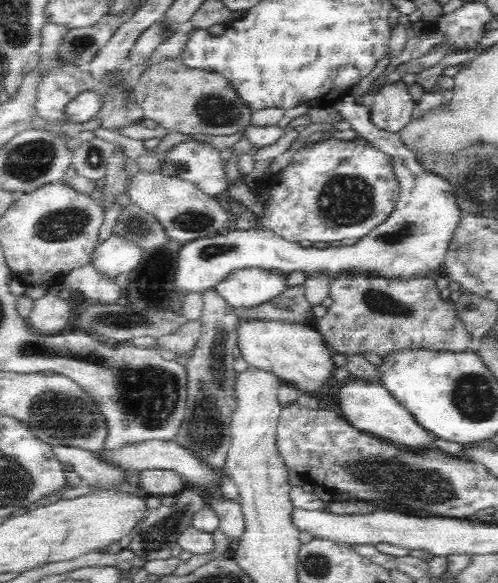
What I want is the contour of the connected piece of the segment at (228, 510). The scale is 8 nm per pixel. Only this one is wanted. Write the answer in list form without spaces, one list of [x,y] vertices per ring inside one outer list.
[[[213,500],[210,505],[219,516],[219,529],[223,535],[229,537],[230,545],[237,546],[245,531],[244,515],[240,506],[240,502],[229,500]]]

